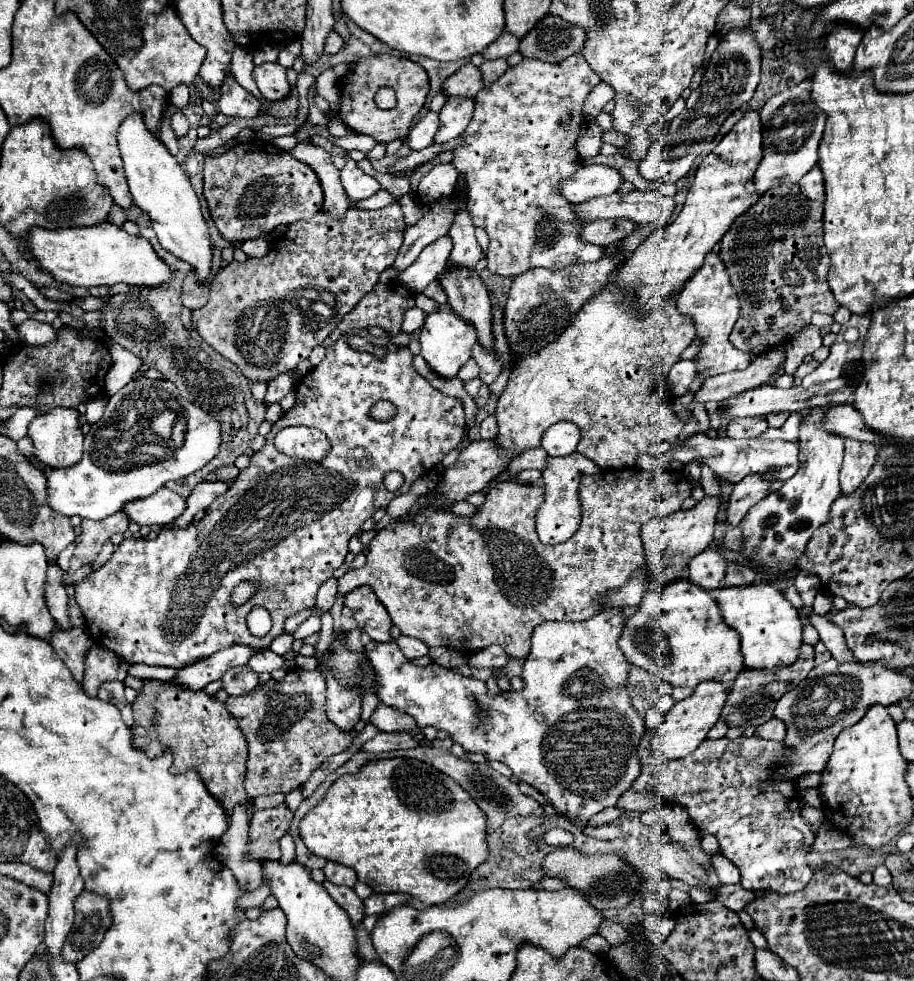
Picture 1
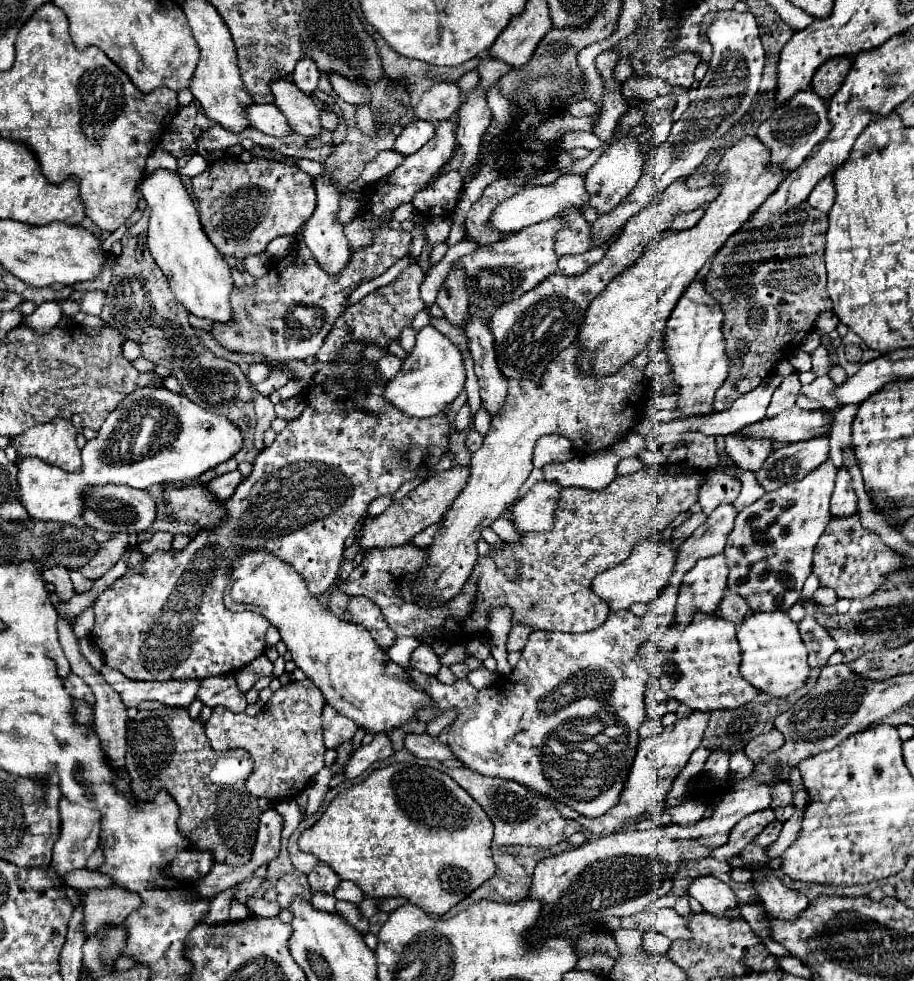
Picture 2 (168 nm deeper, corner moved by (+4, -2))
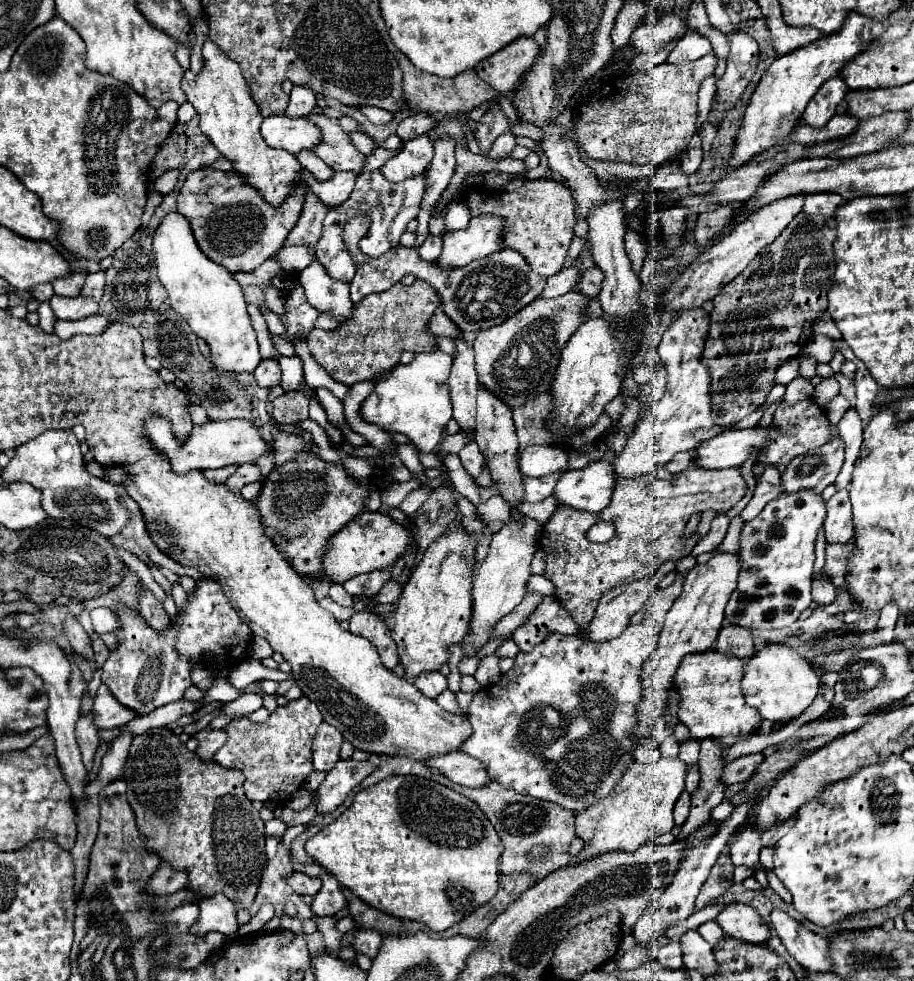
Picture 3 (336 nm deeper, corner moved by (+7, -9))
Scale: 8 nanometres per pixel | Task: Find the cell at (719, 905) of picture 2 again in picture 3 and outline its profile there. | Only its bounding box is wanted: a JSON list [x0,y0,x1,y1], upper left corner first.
[716,904,772,944]

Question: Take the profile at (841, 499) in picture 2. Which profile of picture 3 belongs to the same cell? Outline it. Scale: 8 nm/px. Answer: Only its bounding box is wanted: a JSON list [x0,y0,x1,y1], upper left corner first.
[826,490,854,544]

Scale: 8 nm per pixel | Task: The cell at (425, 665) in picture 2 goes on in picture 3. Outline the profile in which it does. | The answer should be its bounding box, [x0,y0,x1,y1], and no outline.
[414,672,448,700]

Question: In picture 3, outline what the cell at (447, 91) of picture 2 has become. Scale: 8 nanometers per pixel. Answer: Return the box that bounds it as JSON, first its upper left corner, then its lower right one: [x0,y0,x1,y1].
[396,112,434,142]

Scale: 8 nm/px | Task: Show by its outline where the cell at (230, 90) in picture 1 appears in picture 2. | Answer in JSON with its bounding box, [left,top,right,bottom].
[243,105,291,137]

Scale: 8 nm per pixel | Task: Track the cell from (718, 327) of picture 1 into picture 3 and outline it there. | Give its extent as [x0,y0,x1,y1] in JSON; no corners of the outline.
[612,310,720,480]

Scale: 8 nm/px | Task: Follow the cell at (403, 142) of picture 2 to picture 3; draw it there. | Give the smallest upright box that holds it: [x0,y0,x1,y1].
[380,134,434,182]

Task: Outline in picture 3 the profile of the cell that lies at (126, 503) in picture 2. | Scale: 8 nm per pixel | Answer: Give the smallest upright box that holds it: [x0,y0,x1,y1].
[2,430,128,538]

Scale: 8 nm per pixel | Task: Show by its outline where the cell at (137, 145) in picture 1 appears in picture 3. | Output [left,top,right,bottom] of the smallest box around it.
[154,212,262,374]

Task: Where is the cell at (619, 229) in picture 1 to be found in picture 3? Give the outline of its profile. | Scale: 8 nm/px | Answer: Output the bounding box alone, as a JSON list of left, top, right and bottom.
[464,178,574,278]

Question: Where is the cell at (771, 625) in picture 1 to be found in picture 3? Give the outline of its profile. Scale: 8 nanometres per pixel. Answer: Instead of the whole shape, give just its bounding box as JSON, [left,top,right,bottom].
[742,644,820,724]

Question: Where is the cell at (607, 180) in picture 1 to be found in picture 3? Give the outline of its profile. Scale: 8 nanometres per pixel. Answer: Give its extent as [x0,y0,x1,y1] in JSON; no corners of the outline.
[438,216,504,268]

